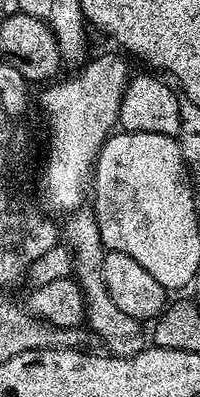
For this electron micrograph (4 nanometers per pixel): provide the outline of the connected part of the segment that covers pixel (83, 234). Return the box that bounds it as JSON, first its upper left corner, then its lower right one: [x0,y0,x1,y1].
[60,209,148,358]

